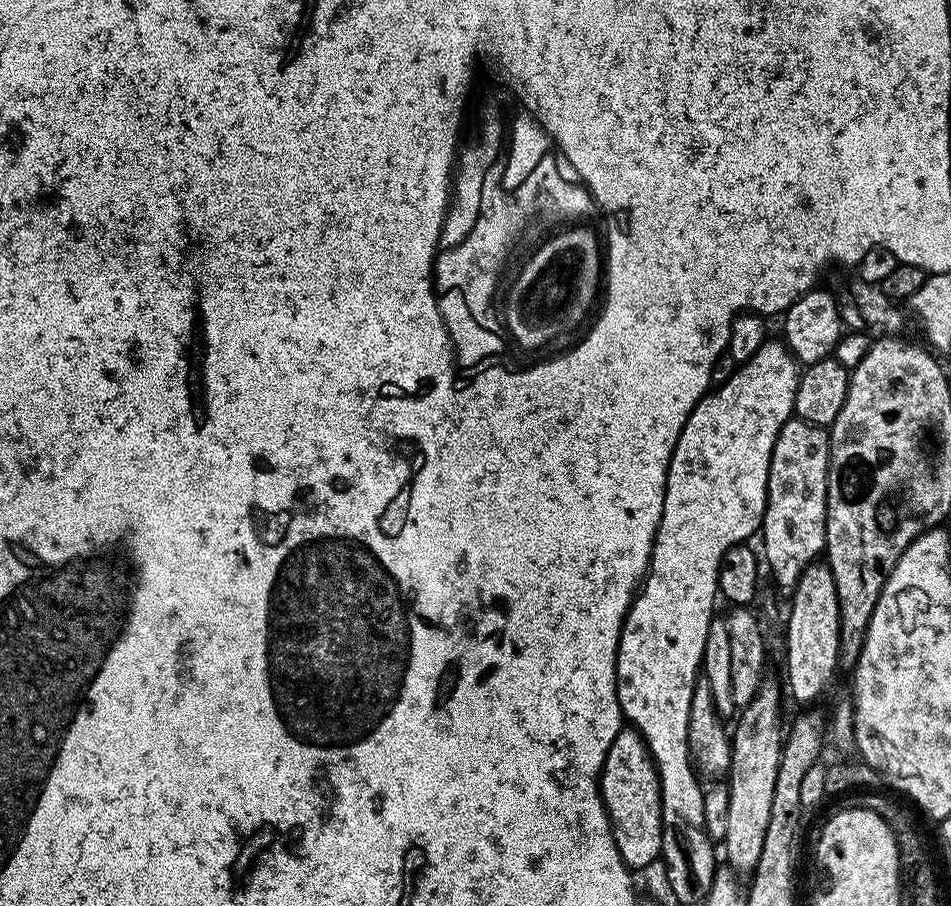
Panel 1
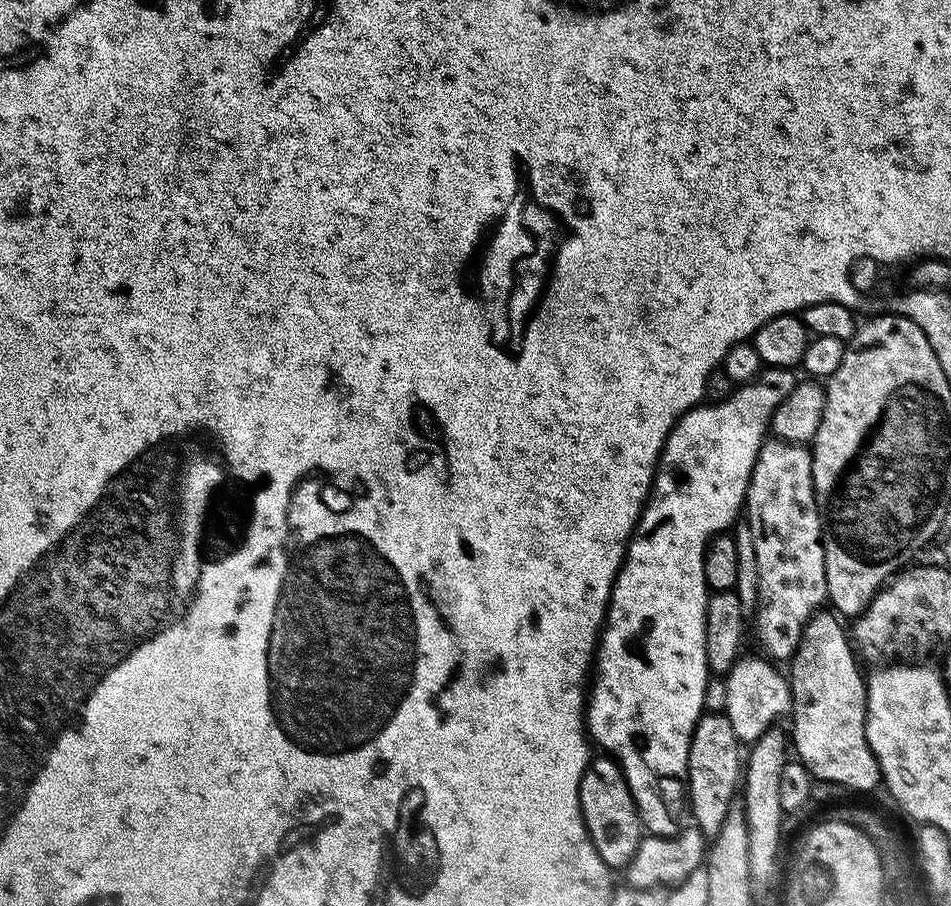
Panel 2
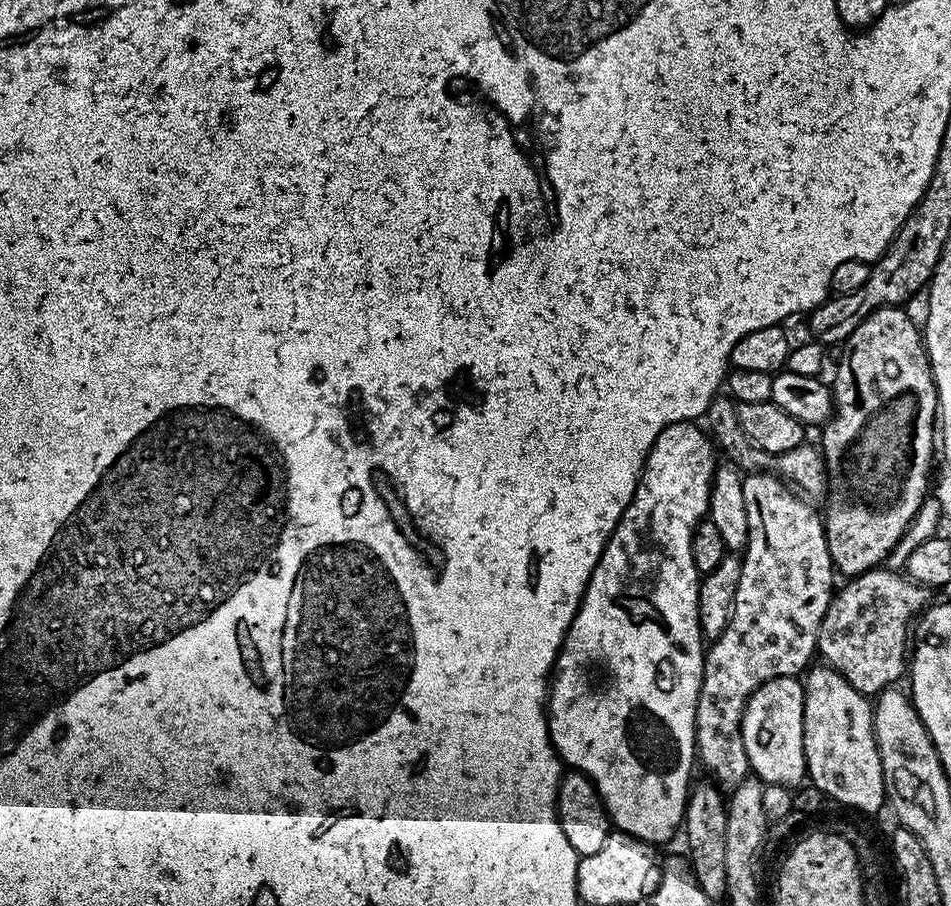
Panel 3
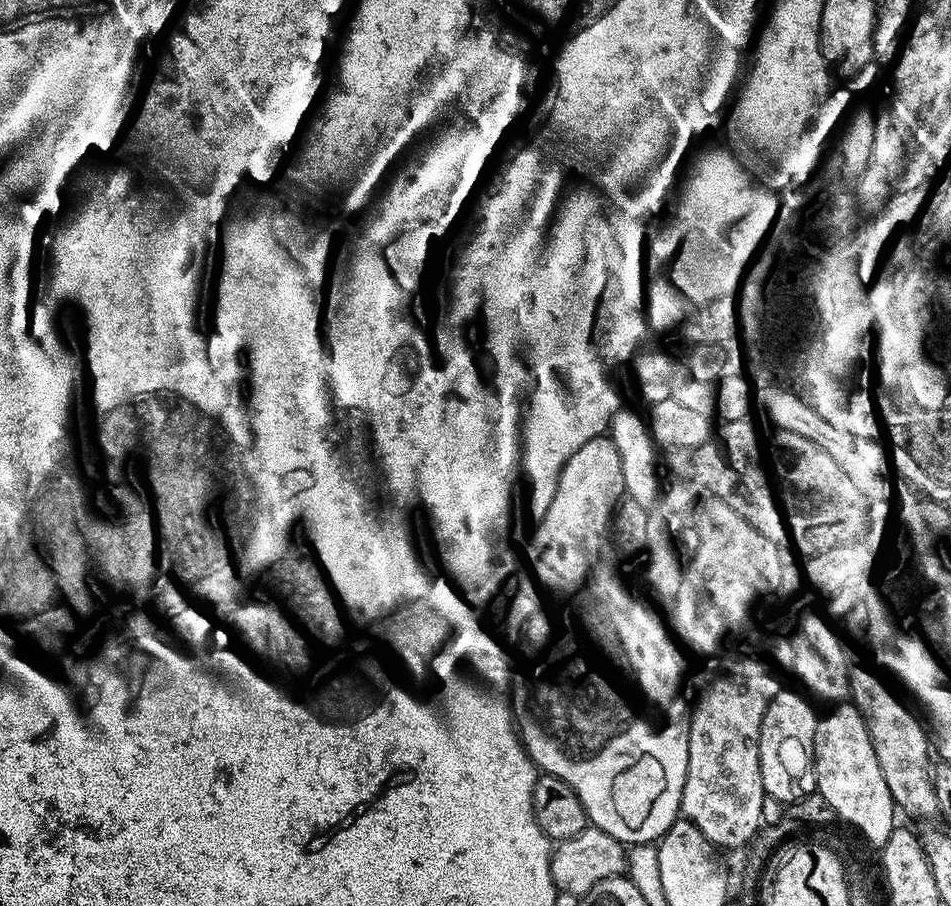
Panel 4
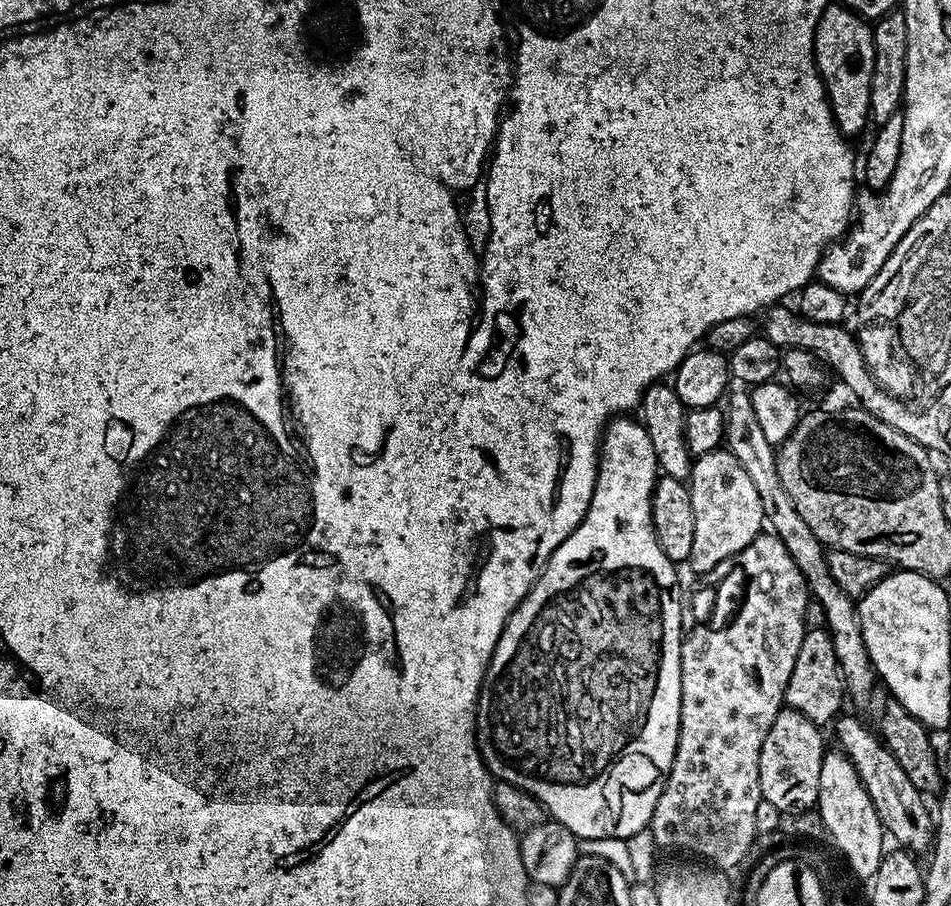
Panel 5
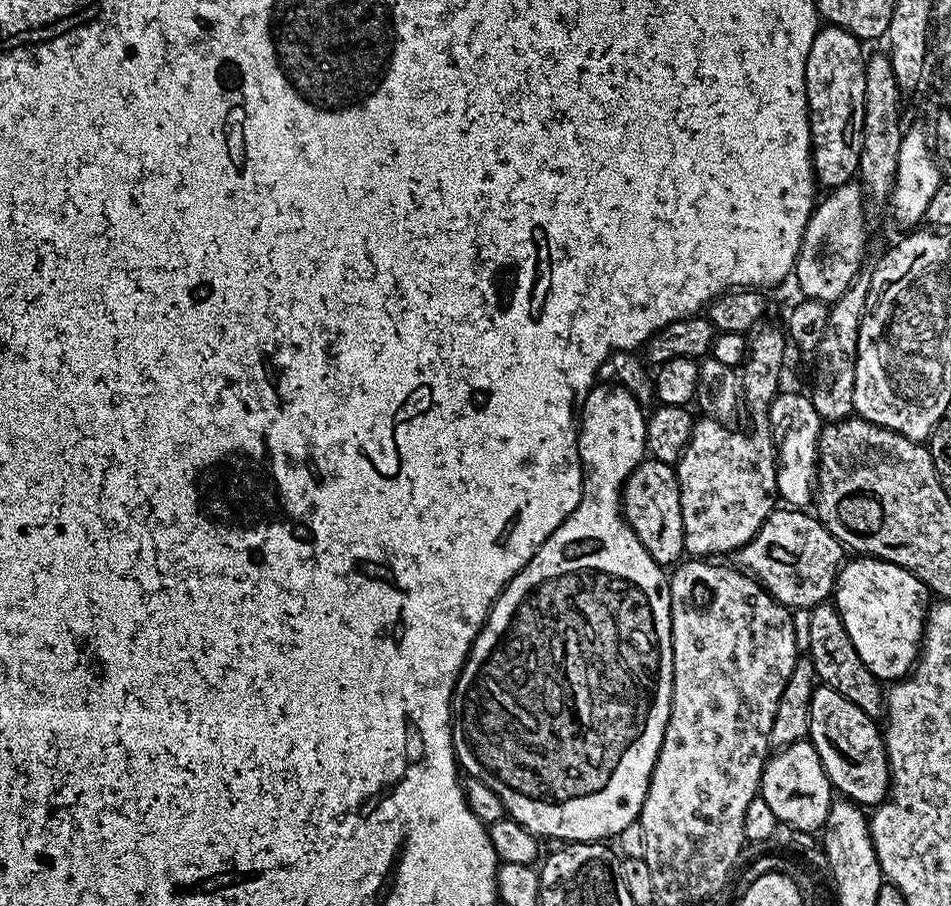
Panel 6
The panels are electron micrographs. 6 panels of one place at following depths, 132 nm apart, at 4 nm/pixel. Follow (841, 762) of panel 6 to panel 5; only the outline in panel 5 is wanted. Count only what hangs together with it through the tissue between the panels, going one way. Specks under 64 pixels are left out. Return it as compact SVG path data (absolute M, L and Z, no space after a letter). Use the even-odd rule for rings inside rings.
M841 715L835 721L836 740L839 751L850 758L854 770L858 770L858 778L864 783L864 788L870 794L871 804L878 814L880 824L885 833L899 843L899 847L914 854L927 853L935 839L935 819L931 809L924 801L925 795L918 791L914 782L906 778L906 770L898 766L898 758L890 754L875 731L872 732L856 716Z

